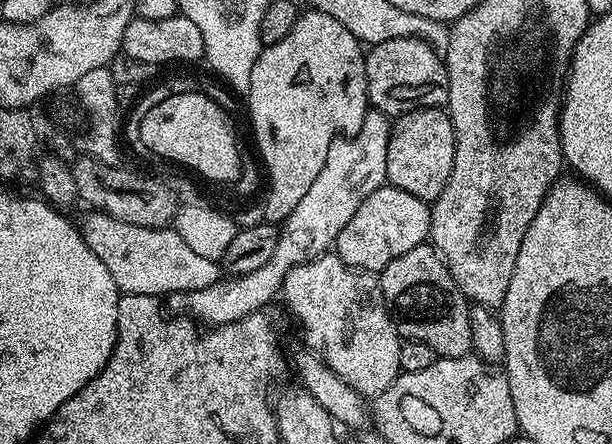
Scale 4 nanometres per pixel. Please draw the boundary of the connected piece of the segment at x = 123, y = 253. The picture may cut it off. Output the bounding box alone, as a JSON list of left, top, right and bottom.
[79,211,222,299]

